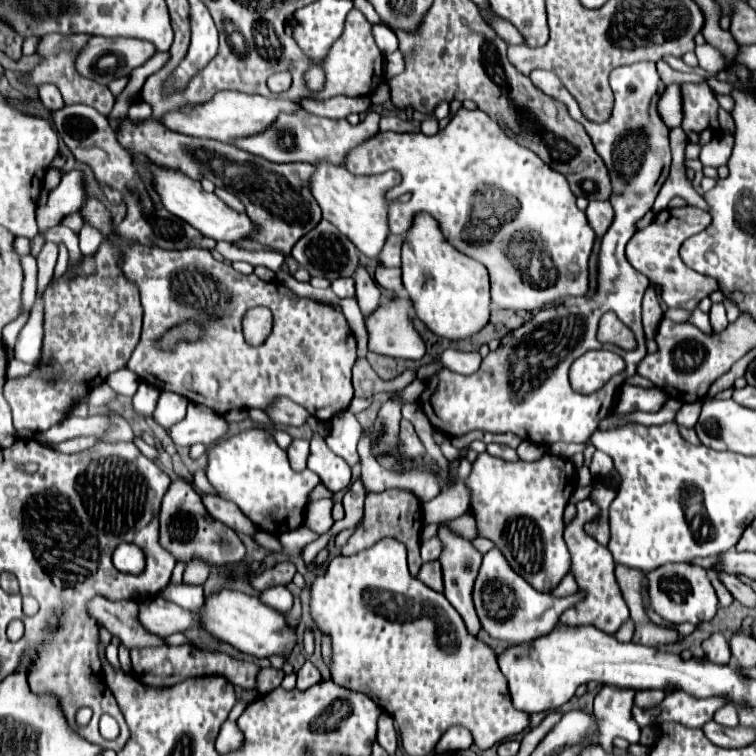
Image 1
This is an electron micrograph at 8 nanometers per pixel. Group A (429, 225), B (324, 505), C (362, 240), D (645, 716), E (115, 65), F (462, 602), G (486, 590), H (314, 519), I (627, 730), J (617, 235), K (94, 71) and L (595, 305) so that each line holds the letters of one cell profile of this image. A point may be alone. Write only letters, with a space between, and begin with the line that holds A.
A
B H
C
D
E K
F
G
I
J L

